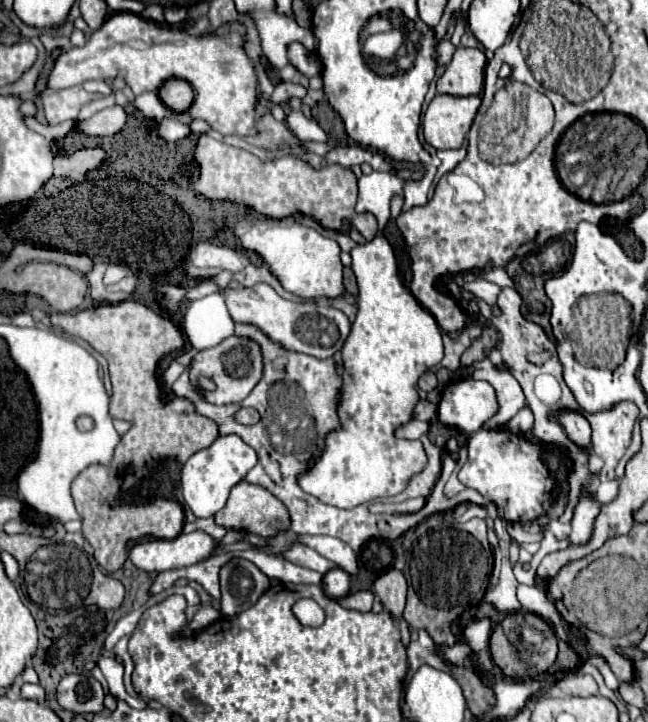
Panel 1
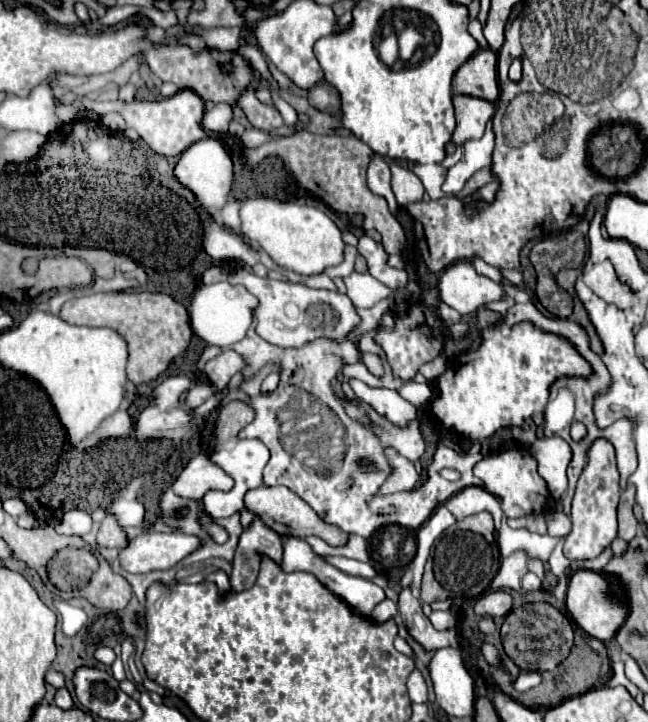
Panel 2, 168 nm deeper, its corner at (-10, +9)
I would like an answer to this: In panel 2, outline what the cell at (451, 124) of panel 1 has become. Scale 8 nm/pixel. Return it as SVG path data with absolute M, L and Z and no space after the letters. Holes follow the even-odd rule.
M465 94L453 96L453 108L457 120L457 126L453 130L455 144L463 144L471 138L481 138L487 122L495 112L493 102L487 102L483 98L471 98Z

